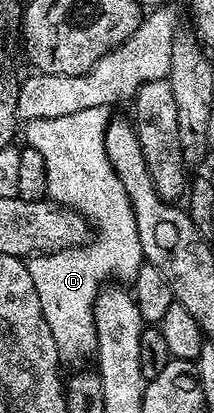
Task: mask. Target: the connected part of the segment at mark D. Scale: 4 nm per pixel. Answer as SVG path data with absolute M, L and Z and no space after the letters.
M103 106L86 108L86 112L34 120L27 123L22 130L22 138L23 134L25 138L23 141L38 152L42 152L46 160L47 197L84 215L84 219L94 231L90 241L83 246L77 246L75 250L59 250L57 254L37 254L27 259L30 280L34 280L42 312L50 324L50 332L54 332L54 340L61 359L68 361L69 358L72 362L86 357L87 354L89 357L96 349L94 308L102 287L111 279L108 277L113 274L116 277L113 279L131 280L135 278L138 268L145 265L142 244L138 241L138 224L134 224L134 208L130 204L130 196L126 196L126 188L122 188L122 180L118 180L104 151L104 129L110 121L108 114L109 111Z

